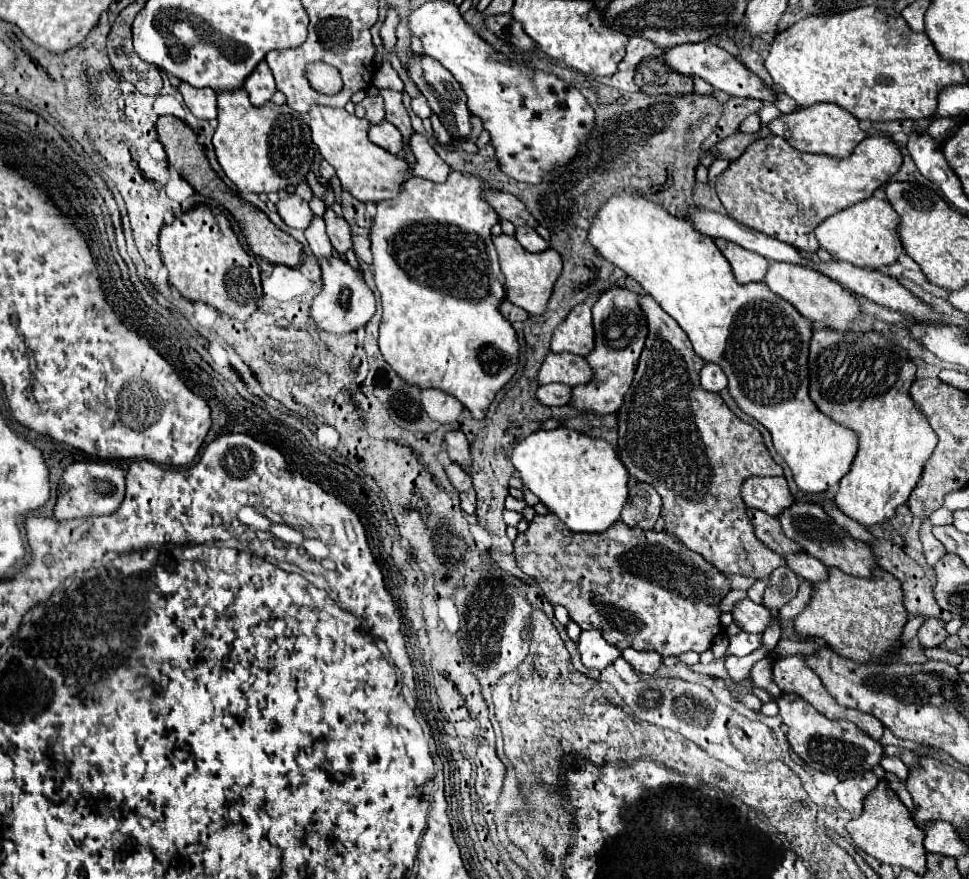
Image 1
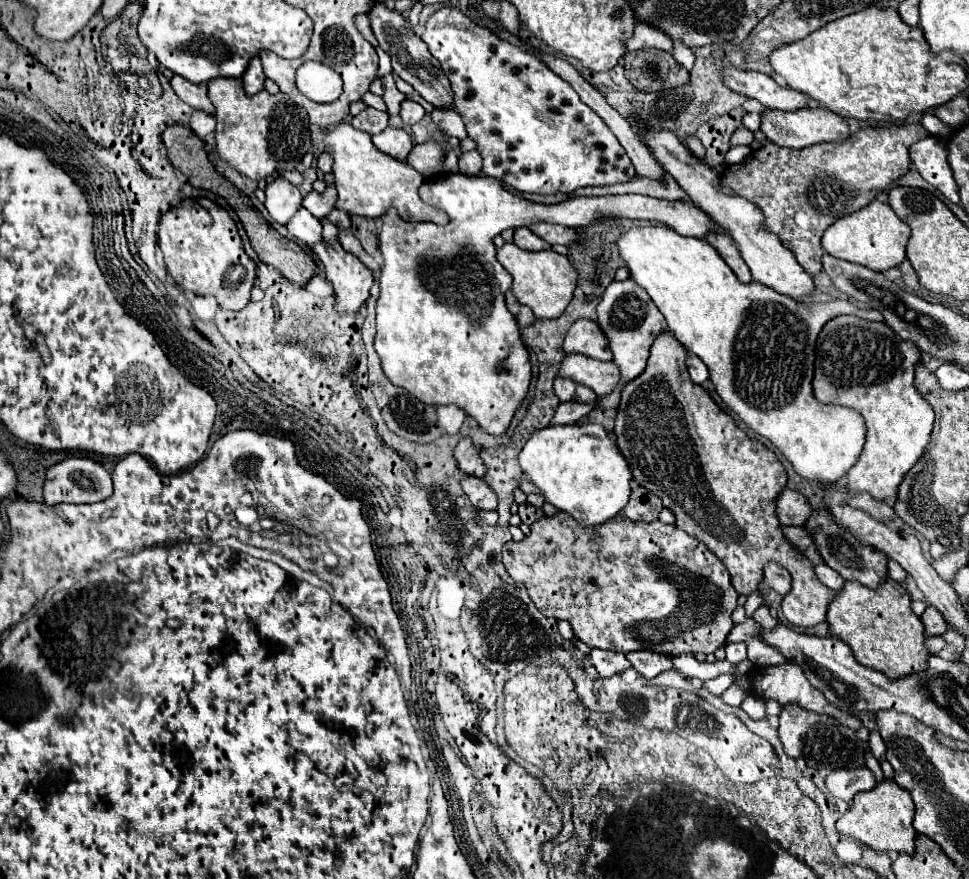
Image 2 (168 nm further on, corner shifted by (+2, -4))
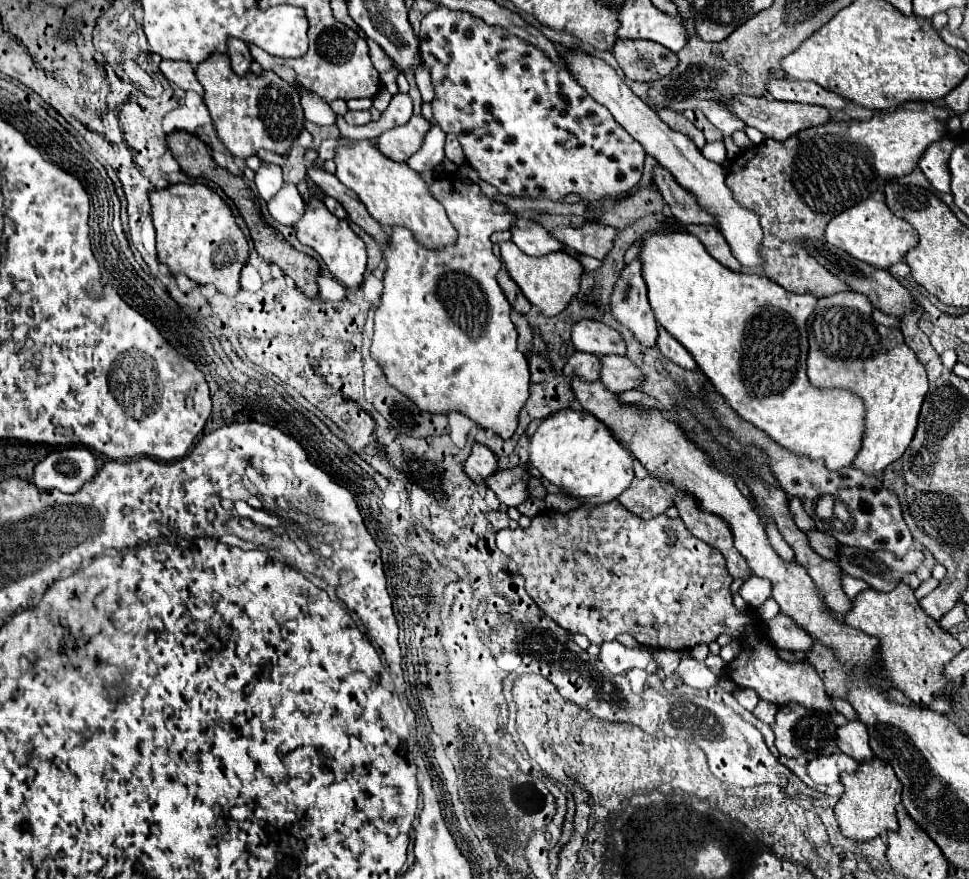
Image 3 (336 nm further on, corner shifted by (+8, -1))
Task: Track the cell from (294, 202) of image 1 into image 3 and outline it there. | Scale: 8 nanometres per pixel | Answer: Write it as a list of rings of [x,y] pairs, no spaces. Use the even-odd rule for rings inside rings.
[[[263,163],[255,171],[255,185],[259,189],[261,199],[269,201],[281,187],[283,187],[283,177],[281,177],[281,167],[273,163]]]

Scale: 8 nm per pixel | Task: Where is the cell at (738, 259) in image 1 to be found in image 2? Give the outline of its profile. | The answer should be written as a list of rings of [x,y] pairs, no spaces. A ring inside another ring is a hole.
[[[719,232],[717,234],[709,234],[705,240],[721,254],[721,258],[729,264],[729,268],[735,272],[735,276],[743,284],[749,284],[753,280],[743,256],[741,256],[741,252],[735,248],[735,242],[727,234],[719,234]]]

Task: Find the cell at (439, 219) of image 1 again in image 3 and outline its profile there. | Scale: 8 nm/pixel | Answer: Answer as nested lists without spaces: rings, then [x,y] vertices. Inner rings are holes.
[[[437,179],[431,185],[431,193],[437,201],[443,203],[443,207],[447,209],[447,215],[453,217],[453,225],[459,231],[457,243],[455,245],[447,245],[441,251],[429,251],[423,245],[419,245],[413,237],[413,233],[405,227],[393,227],[393,235],[391,235],[391,243],[383,249],[385,253],[385,261],[387,261],[387,271],[385,271],[385,289],[381,295],[381,305],[375,311],[375,335],[373,335],[373,345],[371,345],[371,355],[373,359],[377,359],[377,363],[383,367],[387,381],[401,391],[405,397],[409,397],[421,411],[433,411],[433,413],[449,413],[449,411],[459,411],[463,415],[467,415],[469,419],[473,419],[475,423],[479,423],[485,429],[493,429],[501,439],[511,439],[511,435],[517,429],[517,415],[523,407],[523,403],[529,397],[529,365],[523,353],[517,351],[517,331],[515,325],[511,323],[509,315],[511,315],[511,305],[505,299],[495,275],[497,269],[501,269],[501,261],[493,255],[491,251],[491,233],[495,231],[507,231],[511,227],[511,223],[515,219],[519,219],[515,213],[511,213],[503,203],[497,203],[489,197],[485,197],[479,189],[479,185],[475,183],[463,183],[459,179]]]

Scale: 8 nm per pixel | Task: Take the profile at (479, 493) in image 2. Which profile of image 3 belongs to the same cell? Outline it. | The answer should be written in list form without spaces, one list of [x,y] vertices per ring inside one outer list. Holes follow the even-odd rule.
[[[519,465],[517,469],[503,469],[487,477],[487,487],[495,491],[501,503],[509,507],[517,507],[529,499],[527,483],[529,483],[529,467]]]

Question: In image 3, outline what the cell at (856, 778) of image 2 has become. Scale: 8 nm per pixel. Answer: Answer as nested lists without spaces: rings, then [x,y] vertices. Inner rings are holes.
[[[835,753],[831,757],[815,757],[813,761],[807,763],[807,773],[809,777],[819,783],[819,785],[831,785],[839,781],[839,775],[845,773],[853,773],[857,771],[859,763],[855,759],[851,759],[845,753]]]

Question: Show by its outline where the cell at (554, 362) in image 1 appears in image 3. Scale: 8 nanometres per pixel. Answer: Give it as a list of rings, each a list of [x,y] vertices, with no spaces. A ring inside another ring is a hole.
[[[605,355],[601,357],[603,369],[601,369],[601,379],[607,385],[609,391],[613,393],[623,393],[629,389],[635,389],[643,383],[643,373],[635,363],[627,357],[621,355]]]

